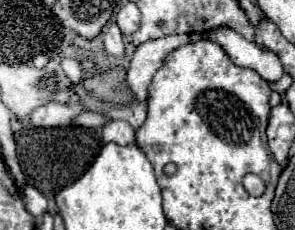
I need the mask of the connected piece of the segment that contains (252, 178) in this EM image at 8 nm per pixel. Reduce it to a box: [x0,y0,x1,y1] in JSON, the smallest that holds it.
[244,174,264,196]

